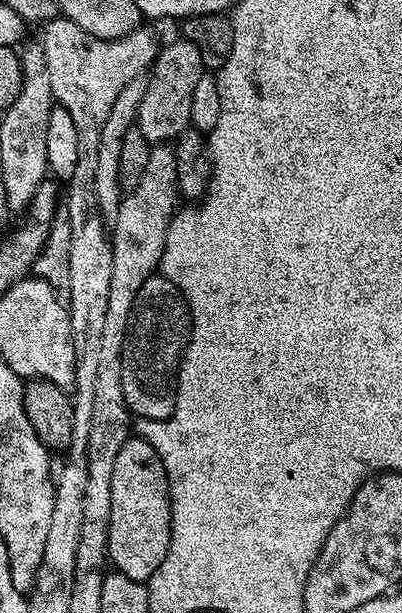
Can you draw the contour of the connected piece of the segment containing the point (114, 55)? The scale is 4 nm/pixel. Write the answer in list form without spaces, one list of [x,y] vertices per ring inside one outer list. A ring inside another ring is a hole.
[[[65,23],[64,28],[55,32],[52,26],[45,27],[42,43],[46,54],[46,70],[50,70],[52,99],[59,107],[74,118],[78,126],[78,162],[81,166],[89,163],[96,144],[102,138],[103,123],[118,92],[130,78],[145,75],[151,69],[152,61],[162,47],[159,40],[147,26],[135,28],[117,40],[99,40],[94,34],[86,34],[78,26]]]

